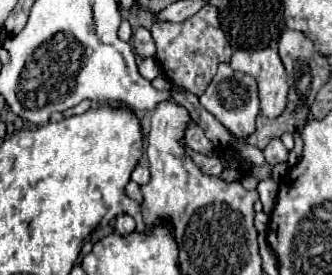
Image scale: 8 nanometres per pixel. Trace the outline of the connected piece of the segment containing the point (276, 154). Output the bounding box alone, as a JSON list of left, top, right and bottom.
[264,139,288,165]

